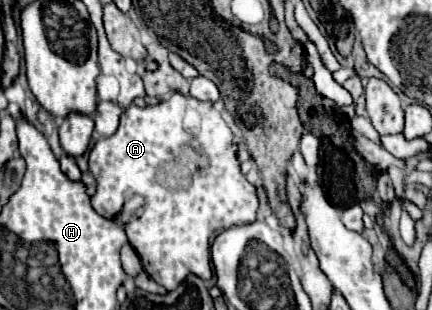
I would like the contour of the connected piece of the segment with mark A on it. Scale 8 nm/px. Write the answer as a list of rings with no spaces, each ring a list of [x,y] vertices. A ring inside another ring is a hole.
[[[173,92],[167,100],[155,104],[155,106],[139,108],[139,106],[131,104],[121,114],[121,122],[119,122],[117,132],[109,138],[97,140],[89,152],[89,172],[97,180],[97,190],[91,196],[91,204],[99,214],[111,218],[113,214],[119,212],[119,206],[123,206],[123,202],[135,194],[149,198],[143,214],[139,218],[135,218],[133,222],[129,222],[125,226],[125,232],[127,232],[129,244],[135,248],[135,252],[139,254],[139,258],[143,262],[143,270],[157,284],[161,284],[167,290],[177,288],[187,278],[187,274],[197,274],[199,278],[209,280],[213,274],[211,260],[207,256],[209,238],[215,236],[217,232],[221,232],[223,228],[229,228],[233,224],[249,224],[257,218],[257,206],[259,206],[257,194],[255,194],[253,184],[249,184],[247,178],[239,170],[239,160],[235,156],[237,146],[231,140],[233,140],[231,128],[221,118],[221,114],[213,108],[211,102],[201,102],[201,100],[195,100],[191,96],[183,96],[179,92]],[[191,142],[199,144],[199,148],[207,156],[207,166],[197,168],[193,172],[189,188],[185,188],[185,190],[163,188],[155,180],[157,168],[161,164],[173,162],[181,154],[181,150],[185,146],[189,146]]]

